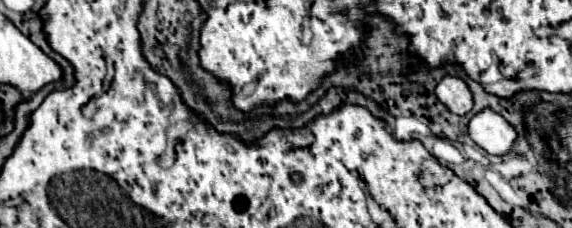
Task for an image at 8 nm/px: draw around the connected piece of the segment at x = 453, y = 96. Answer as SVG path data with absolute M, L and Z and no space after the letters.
M454 76L442 78L442 82L436 88L436 96L454 114L462 116L472 110L472 94L470 94L468 86L464 84L464 80L460 80L460 78L454 78Z

